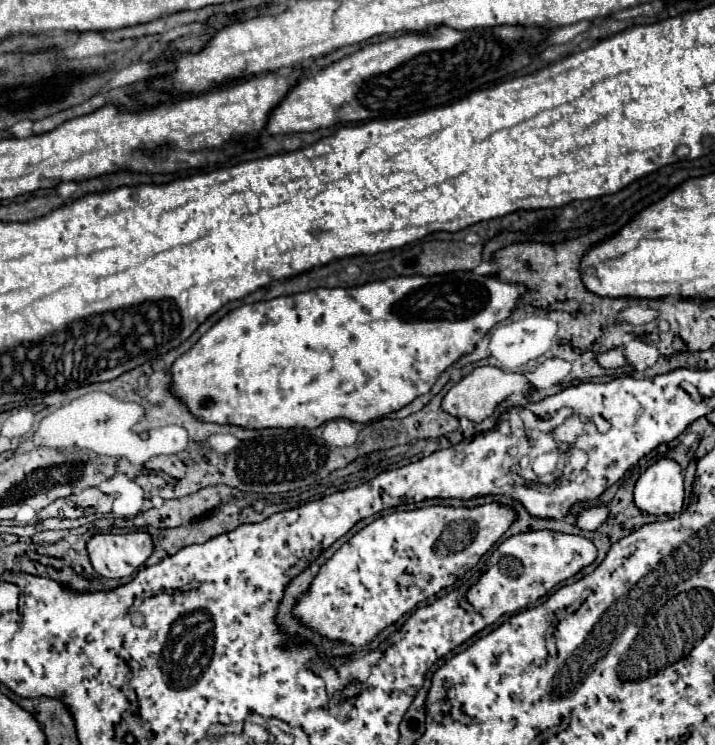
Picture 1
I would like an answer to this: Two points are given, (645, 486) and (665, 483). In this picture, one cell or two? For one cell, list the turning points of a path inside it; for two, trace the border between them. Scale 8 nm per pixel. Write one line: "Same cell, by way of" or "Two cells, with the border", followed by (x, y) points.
Same cell, by way of (655, 486)

